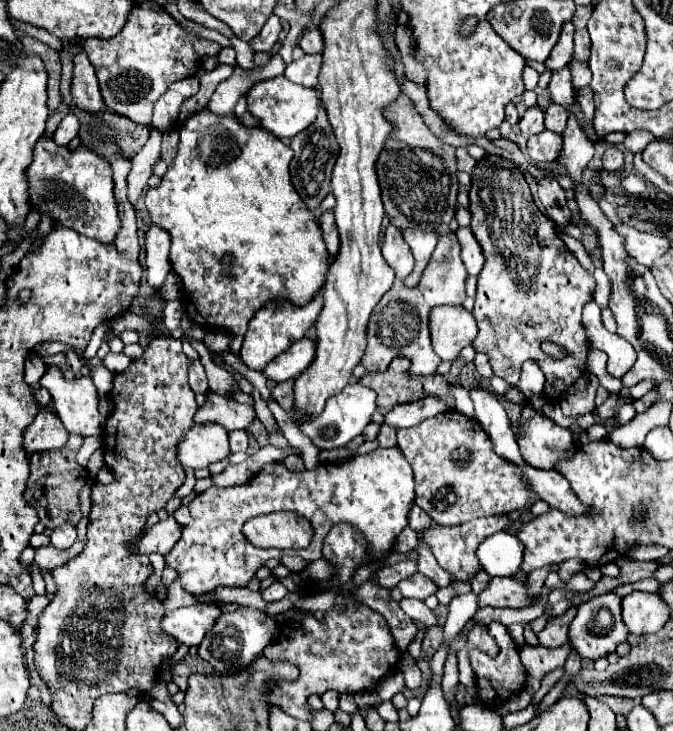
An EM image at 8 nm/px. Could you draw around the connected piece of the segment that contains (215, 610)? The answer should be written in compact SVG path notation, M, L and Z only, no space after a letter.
M195 603L165 613L163 631L183 645L199 645L211 625L217 621L221 609L215 603Z

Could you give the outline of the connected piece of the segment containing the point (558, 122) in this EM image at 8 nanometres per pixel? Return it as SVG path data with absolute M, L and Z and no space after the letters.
M551 103L551 105L545 109L545 127L547 127L549 131L563 133L567 119L569 119L569 111L565 111L565 107L561 107L561 105L557 105L557 103Z

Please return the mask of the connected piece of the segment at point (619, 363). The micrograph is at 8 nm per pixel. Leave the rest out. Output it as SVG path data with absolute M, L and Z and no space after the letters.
M589 301L583 311L583 323L591 347L607 353L607 371L613 377L623 377L635 363L635 349L617 333L609 333L601 321L601 309L595 301Z

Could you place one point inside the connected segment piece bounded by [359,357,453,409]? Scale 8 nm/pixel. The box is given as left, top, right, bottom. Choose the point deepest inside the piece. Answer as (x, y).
(395, 386)

